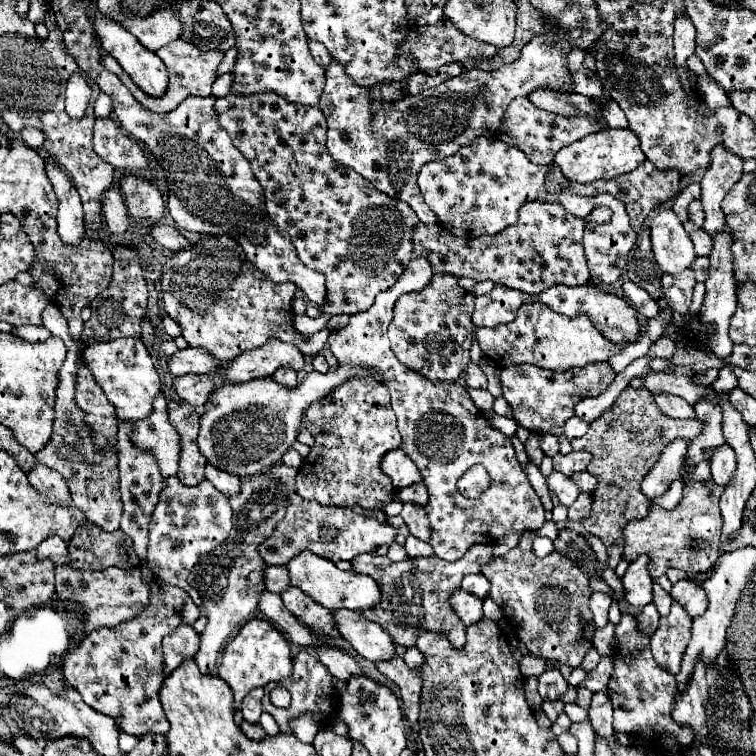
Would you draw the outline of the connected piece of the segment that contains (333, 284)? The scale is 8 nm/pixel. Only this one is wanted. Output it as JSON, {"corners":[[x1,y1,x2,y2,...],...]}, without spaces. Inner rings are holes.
{"corners":[[266,91,242,97,240,93,228,93,216,101,216,111,220,115,220,125,224,125,234,145,244,153,244,157,248,157,256,179,262,181,268,215,280,229,288,229,300,261,304,261,306,267,326,275,326,299,322,303,322,313,356,315,366,311,374,303,376,295,390,289,404,273,404,267,408,267,408,263,420,255,430,261,432,273,470,277,478,283,490,279,498,285,506,285,530,295,536,295,552,285,578,287,590,281,582,251,584,219,566,213,562,205,544,201,522,205,520,221,514,227,508,227,496,235,468,241,448,233,448,229,442,229,440,225,424,225,404,201,376,191,356,171,336,165,324,145,326,121,318,107,290,103,284,101,284,97]]}

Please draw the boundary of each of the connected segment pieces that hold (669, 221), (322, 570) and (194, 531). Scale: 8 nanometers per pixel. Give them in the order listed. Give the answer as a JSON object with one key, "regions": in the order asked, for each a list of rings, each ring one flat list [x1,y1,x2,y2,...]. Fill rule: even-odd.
{"regions":[[[660,209,652,217,650,239,654,257,666,273,680,273,696,259,692,239,672,209]],[[300,553,288,563,288,571,292,577,292,585,300,587,304,593,310,593,316,601,322,601,324,607,336,611,336,609,354,609,354,611,366,611,376,605,380,605,380,585,376,585,376,579,364,573,354,571,340,571,332,561,318,557,314,553]],[[168,477,164,493,160,493,160,501,150,519,150,535,148,535,148,567,152,573,168,583,182,587,196,605,202,603,198,591,188,585,188,575,192,567,198,563,202,555,212,551,216,545,222,545,230,535,230,519,232,509,228,505,226,495,218,493,212,483,206,479,194,487,184,485,178,477]]]}

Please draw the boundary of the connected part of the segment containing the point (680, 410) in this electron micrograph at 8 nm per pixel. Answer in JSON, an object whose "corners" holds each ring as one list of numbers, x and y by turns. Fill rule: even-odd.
{"corners":[[658,393,654,395,658,407,668,415,668,417,678,417,678,419,696,419,692,405,688,405,682,397,668,395,668,393]]}

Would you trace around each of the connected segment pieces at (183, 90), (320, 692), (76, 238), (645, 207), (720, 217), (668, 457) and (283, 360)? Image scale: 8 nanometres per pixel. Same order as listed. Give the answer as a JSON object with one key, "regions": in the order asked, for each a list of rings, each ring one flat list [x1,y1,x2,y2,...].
{"regions":[[[178,37,176,41,172,41,172,43,164,45,162,49,158,49,156,55,164,61,164,65,166,65,166,69,168,69,168,75,170,75,168,89,166,89,166,93,164,93,162,97,150,97,150,95,144,93,140,87,136,87,134,81,128,77,128,73,126,73,126,71,118,65,118,61,112,59,110,55,102,55,102,65,104,65,108,71,112,71,114,75,118,75,120,81,132,91,132,95,134,95,146,109,150,109,150,111,154,111,154,113,168,113,168,111,176,109,186,97,192,97,192,95,194,95,194,97,208,97,208,95,212,95,212,83,216,81,216,77,218,77,218,65,220,65,222,59,224,59,224,53,222,53,222,51,204,51,204,49,200,49,196,43,192,43,192,41,184,39,184,37]],[[298,653,296,657,294,657,294,671,292,671,292,675,288,677,288,679,284,679,282,681,282,685,290,691,290,695,292,695,292,703,290,703,290,707,288,709,280,709,280,707,274,707,272,703,270,703,270,691,276,687,276,683,272,683,272,685,268,685,268,687,264,687,264,699,262,699,262,707,264,707,264,711,268,711,274,719,276,719,276,723,280,725,280,731,282,733,288,733,288,721,290,721,290,717,298,717,300,713,306,713,306,711,312,711,312,713,328,713,328,721,332,719,332,717,336,717,336,709,338,709,338,703,340,703,340,695,338,695,338,691,332,687,332,683,330,683,330,679,332,679,332,675,328,673,328,669,316,659,316,657,312,657,312,655,308,655,308,653]],[[46,159,46,169,48,177,54,185,54,191,58,195,58,233,64,243,78,245,84,237,84,211,82,211,82,201,78,197,78,191,72,187,68,181,68,175,50,159]],[[644,161,640,167,636,167,628,175,620,175,620,177,608,179,608,181,596,181,596,183,590,183,590,185,580,185,580,195,610,193,616,199,620,199,626,205,626,211,630,215,630,221,632,221,636,233,642,231,642,225,644,225,646,217,652,213,652,209,658,207,660,203,668,201,670,197,674,197,678,191,680,191,680,173,676,173,676,171,660,171,650,161]],[[714,145,712,149,712,163,706,169,706,175,702,177,702,205,706,213,704,229,714,235,724,227,724,213,720,209,720,203,724,195,728,193,728,187,732,187,742,173,742,159,726,149,724,145]],[[682,437,674,439,664,447,656,465,650,469,650,473,642,481,642,489,648,499,662,495,668,489,670,481,676,481,678,477,682,477,680,471,684,469,686,447,688,447,688,441]],[[270,339,266,345,250,349,248,353,240,353,236,359,232,359,222,369,222,379,226,383,250,381,272,375,280,365,292,365,300,371,304,367,304,357,294,343]]]}

